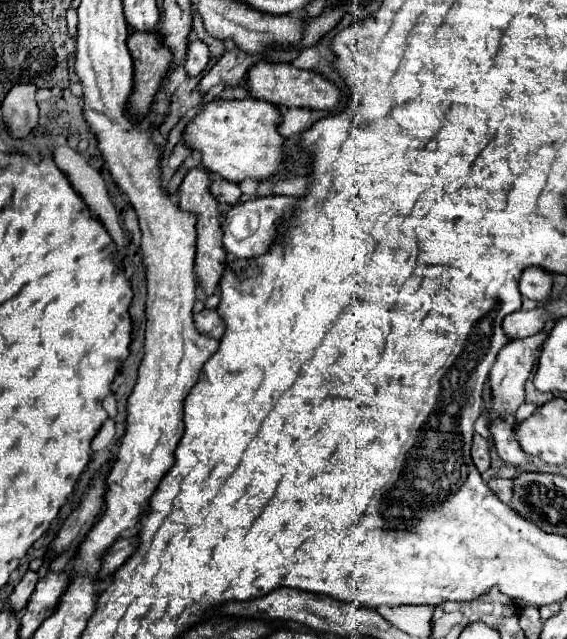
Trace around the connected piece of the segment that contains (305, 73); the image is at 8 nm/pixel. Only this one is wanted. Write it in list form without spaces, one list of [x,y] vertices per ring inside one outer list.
[[[258,62],[252,66],[252,72],[248,72],[250,94],[254,98],[266,100],[274,106],[296,106],[296,108],[312,108],[312,110],[330,110],[340,104],[342,90],[332,84],[330,80],[322,78],[318,72],[312,70],[300,70],[292,64],[270,64],[270,62]]]

